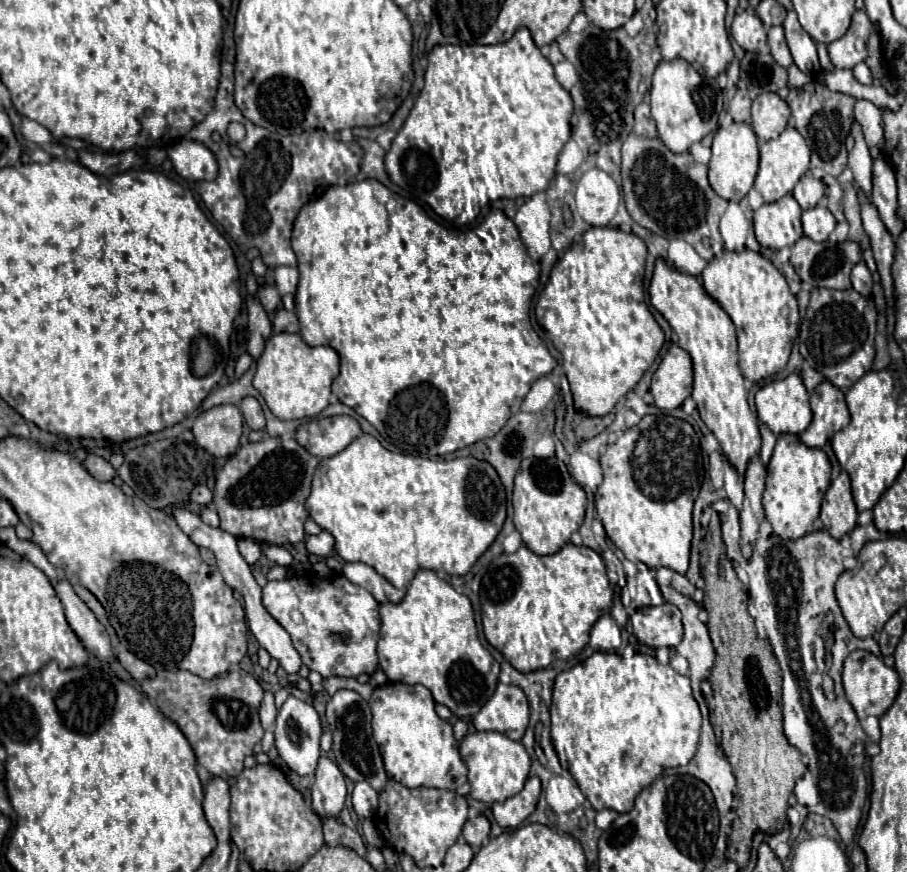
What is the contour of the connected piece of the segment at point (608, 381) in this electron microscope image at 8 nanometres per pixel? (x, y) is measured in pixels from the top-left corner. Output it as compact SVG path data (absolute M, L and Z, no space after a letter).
M591 227L583 233L581 241L573 243L571 249L565 251L563 259L555 263L549 281L535 303L537 323L563 355L563 369L571 385L575 409L591 417L607 415L617 401L621 401L639 383L663 347L663 329L645 305L645 257L647 247L637 235L623 233L617 227Z

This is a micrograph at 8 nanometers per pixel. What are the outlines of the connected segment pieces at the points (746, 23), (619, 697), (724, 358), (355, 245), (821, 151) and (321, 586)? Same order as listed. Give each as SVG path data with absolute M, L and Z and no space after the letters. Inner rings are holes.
M737 13L731 23L731 37L751 53L767 53L767 31L755 13Z
M593 653L591 657L587 657L583 663L559 673L555 677L555 687L553 687L553 705L551 705L551 741L559 758L560 764L567 769L573 779L577 781L579 789L583 791L583 795L589 799L589 803L601 811L601 809L613 809L617 813L627 813L629 809L633 809L635 797L641 793L641 789L645 789L647 785L651 785L659 775L661 769L669 769L669 767L679 767L679 765L687 765L691 761L691 757L697 751L697 743L699 743L699 735L701 735L701 713L699 713L699 705L691 695L691 683L689 677L675 673L669 665L661 665L655 657L651 655L635 653L631 658L625 659L617 653Z
M661 257L655 261L653 279L649 285L649 301L669 321L673 331L679 335L679 345L691 355L695 369L691 397L697 403L701 419L717 437L723 455L743 475L749 459L759 455L761 435L757 413L751 411L747 403L747 389L737 365L737 337L731 317L715 299L707 295L697 277L673 269Z
M365 179L349 185L333 185L319 199L309 201L299 211L293 225L291 247L299 261L299 287L295 293L295 311L300 335L307 345L329 345L341 357L341 373L333 381L333 393L341 403L349 405L357 415L365 417L385 441L393 443L399 451L419 457L447 455L463 449L475 441L493 437L505 421L519 411L523 397L531 385L553 371L557 365L543 339L533 331L529 314L539 279L539 265L525 253L525 245L517 233L515 223L503 213L492 209L485 221L471 229L445 229L433 221L425 211L396 193L383 187L379 181Z
M813 73L811 81L803 87L791 89L787 95L787 105L791 107L791 125L803 135L811 149L811 165L809 171L823 179L825 175L841 175L841 171L847 167L847 149L845 139L851 133L851 125L855 121L853 117L853 105L855 97L829 91L827 85L819 79L819 73Z
M295 575L285 581L269 581L263 587L263 607L267 613L291 635L295 649L301 655L303 665L311 671L319 671L323 677L339 675L339 677L357 677L361 673L375 673L377 669L377 641L379 641L379 603L373 599L369 591L359 585L353 585L343 575L327 577L327 579L309 579L305 575Z

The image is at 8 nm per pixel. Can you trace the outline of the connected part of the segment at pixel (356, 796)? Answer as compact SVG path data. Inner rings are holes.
M367 781L355 783L351 799L353 799L353 809L359 817L371 817L377 811L377 791Z

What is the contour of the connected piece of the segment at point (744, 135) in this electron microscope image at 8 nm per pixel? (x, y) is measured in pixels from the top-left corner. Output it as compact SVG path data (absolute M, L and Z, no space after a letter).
M731 123L729 127L719 127L713 137L713 157L709 163L709 183L717 195L727 201L741 201L753 187L759 169L759 147L757 137L749 123Z

